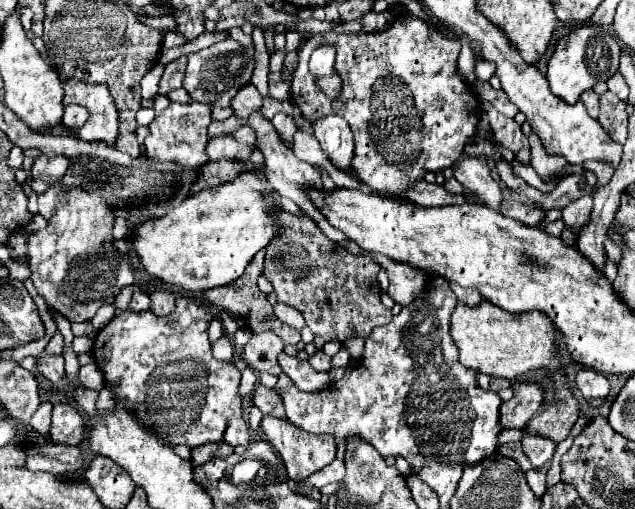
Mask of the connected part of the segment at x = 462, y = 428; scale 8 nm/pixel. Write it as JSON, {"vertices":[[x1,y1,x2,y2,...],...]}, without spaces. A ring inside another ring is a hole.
{"vertices":[[432,277,430,281,434,281,434,291,428,295,426,305,402,307,388,325,372,329,366,337,362,363,350,373,346,371,346,375,328,389,306,393,296,389,286,373,278,377,274,389,284,401,286,419,302,429,310,429,312,433,332,433,338,443,336,459,324,469,312,473,308,479,297,481,300,487,322,489,328,483,344,479,344,441,352,437,352,433,364,437,364,441,368,441,382,457,402,455,424,481,460,481,464,463,478,463,498,449,496,437,502,431,498,423,498,407,502,401,496,393,488,393,478,385,478,371,460,365,458,349,450,337,450,315,458,301,442,277],[444,465,448,465,448,471,442,469]]}

